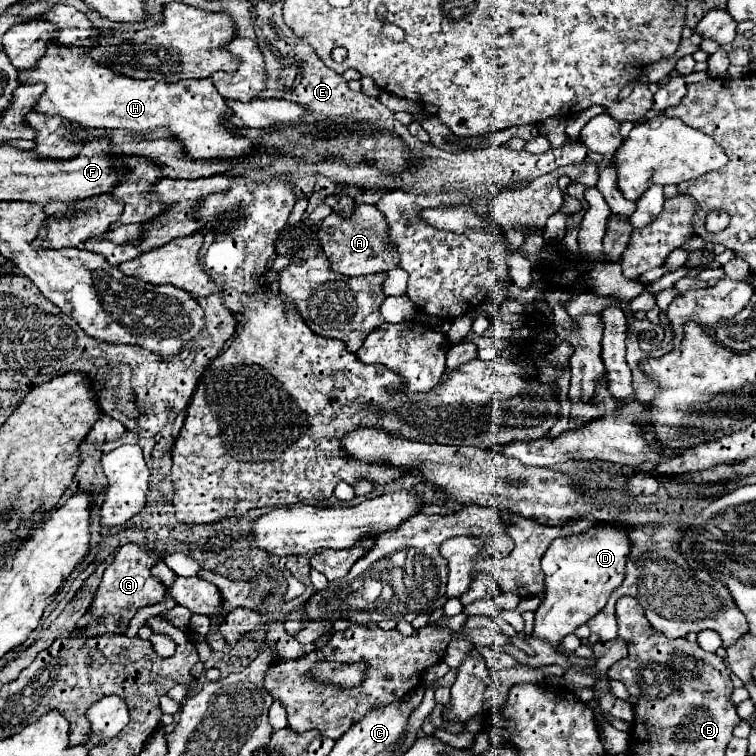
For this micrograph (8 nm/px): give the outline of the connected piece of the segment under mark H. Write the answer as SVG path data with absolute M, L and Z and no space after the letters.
M48 45L44 59L40 59L38 67L32 71L20 71L20 83L44 83L46 91L36 103L36 111L44 115L60 115L72 123L82 127L98 127L98 129L126 129L132 133L144 133L156 127L168 127L174 137L186 147L188 155L194 159L240 159L248 155L248 139L240 139L240 135L232 135L234 127L224 123L224 115L228 115L228 107L224 97L216 91L210 79L186 79L178 83L164 81L136 81L124 75L116 75L112 69L96 63L86 51L78 47L64 45Z

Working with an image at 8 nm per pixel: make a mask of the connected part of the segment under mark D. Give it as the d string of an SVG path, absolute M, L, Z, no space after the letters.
M614 517L612 521L590 527L584 533L552 541L542 557L546 591L540 607L536 609L534 637L548 641L556 649L566 635L574 633L576 627L588 623L588 619L604 609L612 591L616 591L616 587L624 581L626 559L632 547L628 531L630 527L620 517Z

